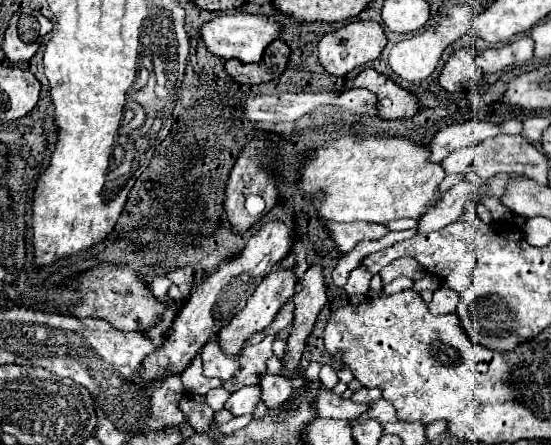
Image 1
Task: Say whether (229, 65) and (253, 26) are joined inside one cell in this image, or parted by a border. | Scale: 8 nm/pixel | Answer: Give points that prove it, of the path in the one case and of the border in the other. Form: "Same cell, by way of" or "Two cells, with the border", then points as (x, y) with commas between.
Two cells, with the border (225, 61), (229, 59), (236, 59), (240, 62), (243, 62), (244, 64), (259, 62), (262, 59), (264, 50), (274, 40), (281, 39)

